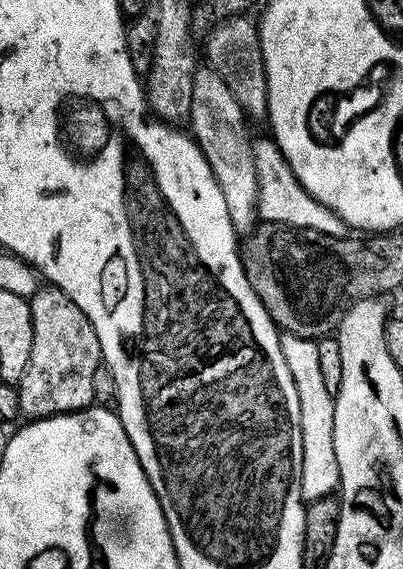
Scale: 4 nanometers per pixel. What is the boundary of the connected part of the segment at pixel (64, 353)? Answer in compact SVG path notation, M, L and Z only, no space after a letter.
M39 288L30 298L33 320L33 348L29 364L17 384L21 396L20 415L24 419L52 418L88 409L95 402L93 375L101 364L103 353L89 316L54 288Z

